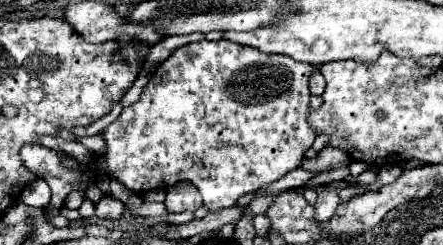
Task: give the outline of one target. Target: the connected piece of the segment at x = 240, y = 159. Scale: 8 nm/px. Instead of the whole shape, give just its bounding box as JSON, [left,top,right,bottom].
[102,39,314,211]

